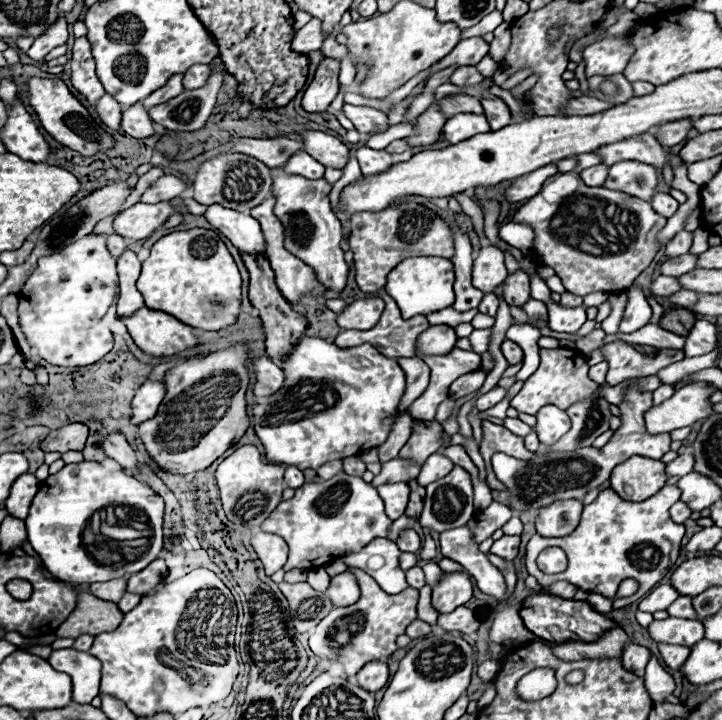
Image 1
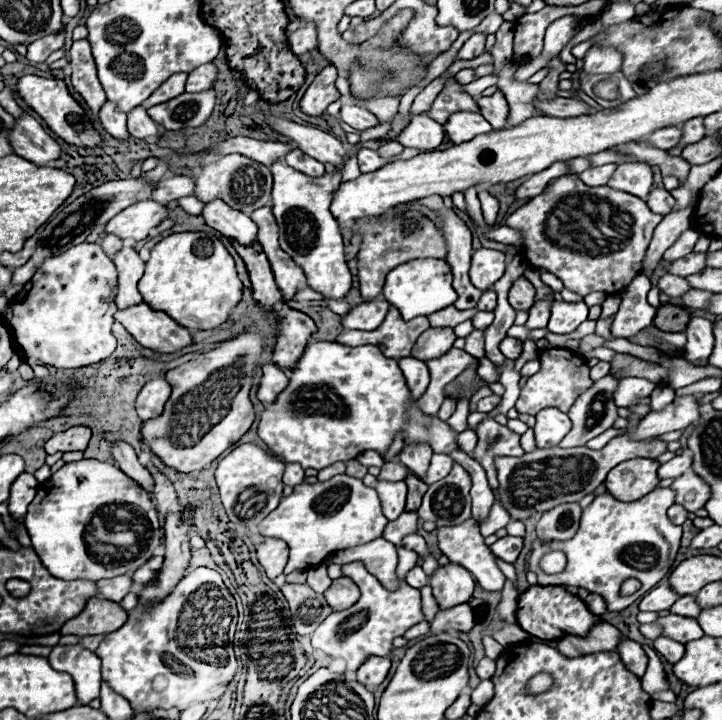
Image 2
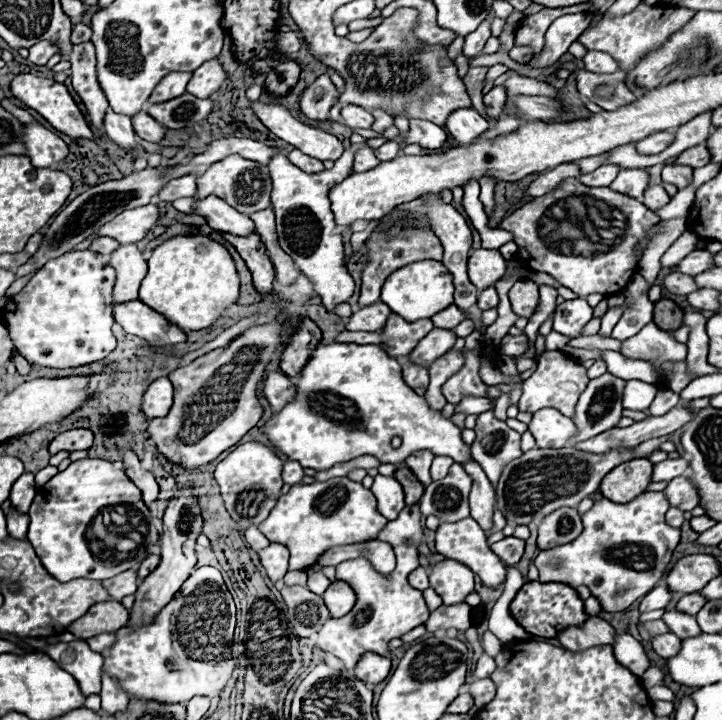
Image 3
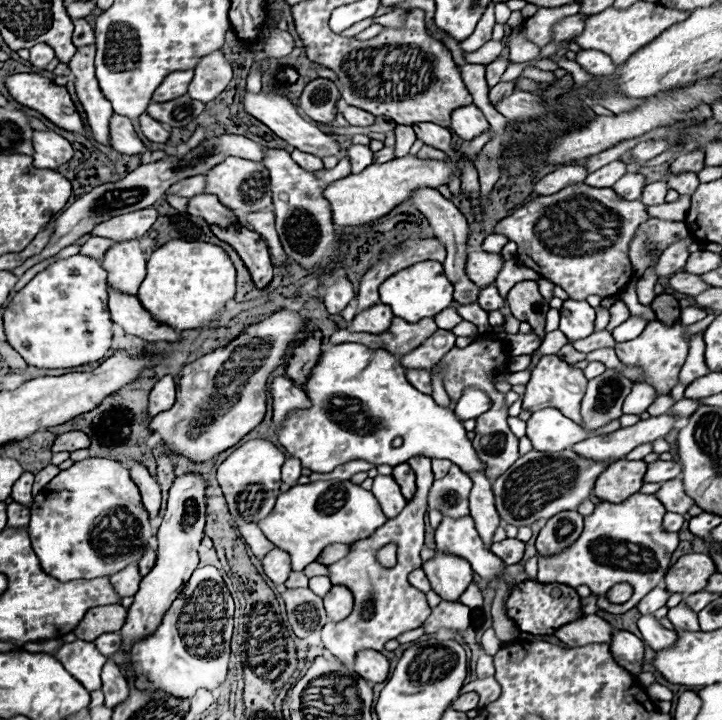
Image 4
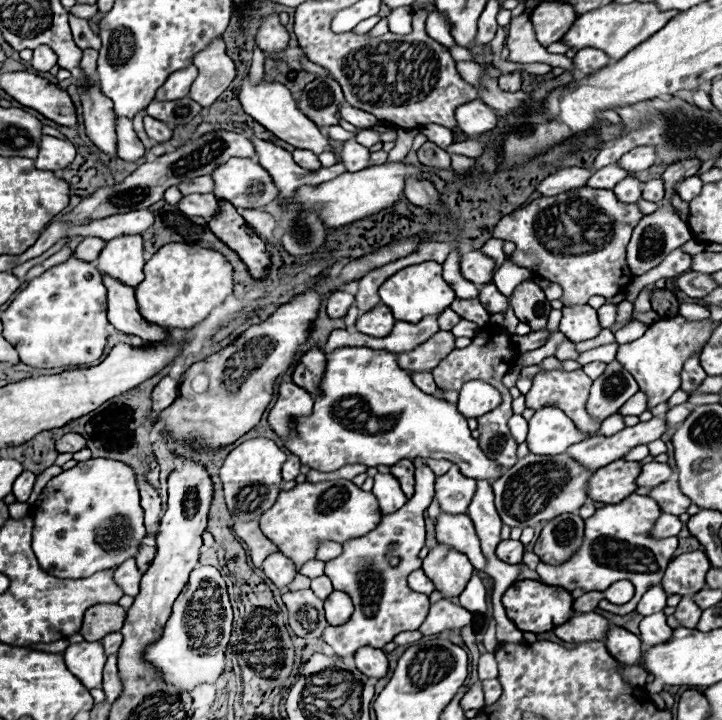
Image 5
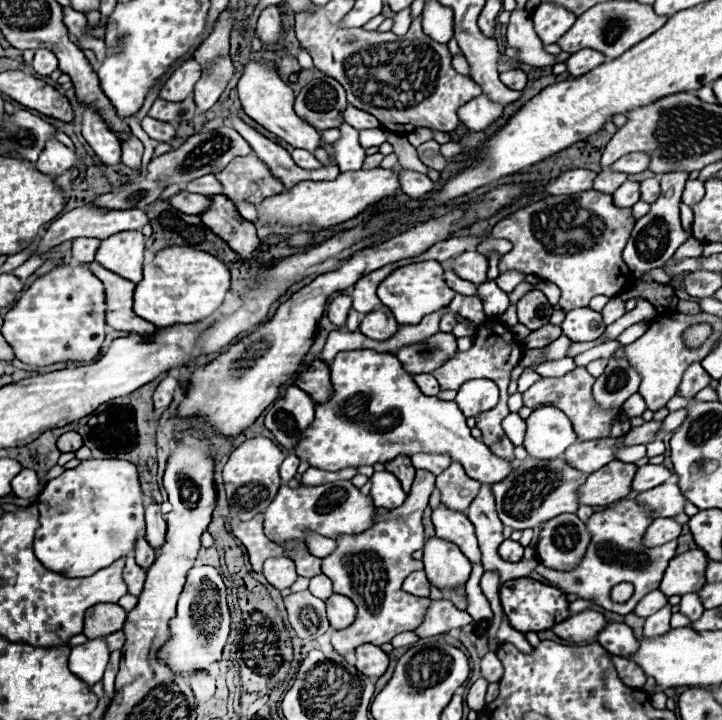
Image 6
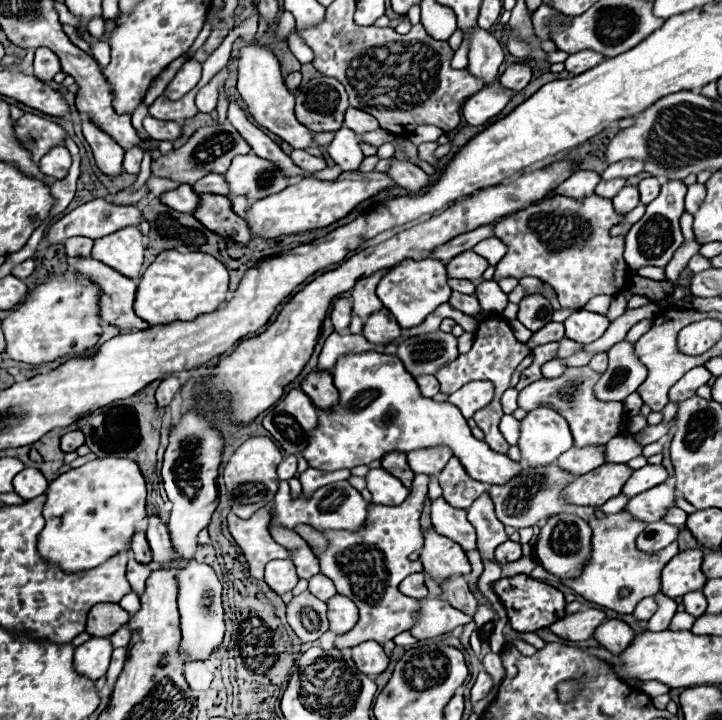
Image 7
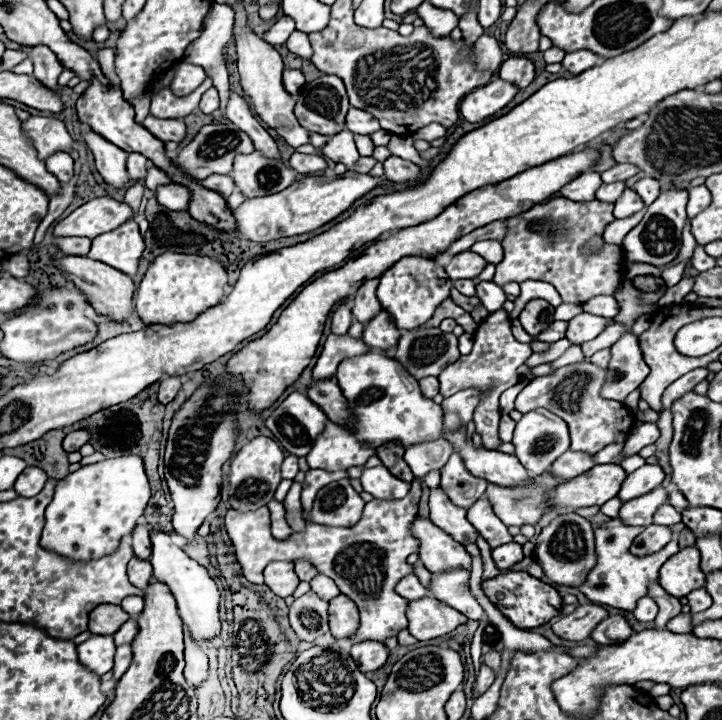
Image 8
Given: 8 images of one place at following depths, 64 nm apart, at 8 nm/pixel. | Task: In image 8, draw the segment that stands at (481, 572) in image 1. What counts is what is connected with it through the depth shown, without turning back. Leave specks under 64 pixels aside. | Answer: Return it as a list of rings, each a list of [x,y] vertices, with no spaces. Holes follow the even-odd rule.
[[[442,488],[430,492],[430,518],[436,526],[442,526],[442,530],[446,530],[464,546],[476,540],[476,530],[466,520],[466,510],[456,506]]]

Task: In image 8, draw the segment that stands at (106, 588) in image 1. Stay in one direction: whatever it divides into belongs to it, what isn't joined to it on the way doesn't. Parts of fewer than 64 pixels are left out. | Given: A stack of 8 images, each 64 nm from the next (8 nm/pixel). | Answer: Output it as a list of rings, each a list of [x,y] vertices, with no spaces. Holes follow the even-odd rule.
[[[132,558],[128,562],[128,578],[134,586],[138,588],[146,588],[150,584],[150,578],[152,578],[152,566],[150,566],[150,560],[140,560],[140,558]]]

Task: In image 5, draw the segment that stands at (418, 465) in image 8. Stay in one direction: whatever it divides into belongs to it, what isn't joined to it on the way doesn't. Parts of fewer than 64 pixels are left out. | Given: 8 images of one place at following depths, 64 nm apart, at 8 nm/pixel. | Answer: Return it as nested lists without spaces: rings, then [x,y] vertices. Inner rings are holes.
[[[424,458],[424,462],[426,462],[426,466],[436,474],[436,476],[442,476],[442,474],[446,474],[446,470],[452,466],[452,462],[450,460],[444,460],[444,458]]]

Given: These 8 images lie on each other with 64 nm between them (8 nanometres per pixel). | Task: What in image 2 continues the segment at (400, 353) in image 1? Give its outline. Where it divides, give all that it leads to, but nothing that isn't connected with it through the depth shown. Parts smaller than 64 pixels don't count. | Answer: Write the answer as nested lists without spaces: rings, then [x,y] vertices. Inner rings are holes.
[[[390,308],[386,320],[378,330],[364,332],[364,330],[344,330],[336,342],[346,346],[360,346],[360,344],[374,344],[378,346],[388,358],[410,357],[412,346],[422,332],[430,328],[426,316],[416,320],[402,320],[398,310]]]

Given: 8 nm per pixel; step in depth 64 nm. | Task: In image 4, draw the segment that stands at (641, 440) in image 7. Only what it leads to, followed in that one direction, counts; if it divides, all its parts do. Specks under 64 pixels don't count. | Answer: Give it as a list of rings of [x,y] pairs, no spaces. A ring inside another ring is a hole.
[[[684,398],[684,400],[676,402],[676,404],[670,408],[670,414],[676,416],[676,418],[688,418],[698,406],[700,406],[700,404],[698,404],[696,400],[688,400],[688,398]]]

